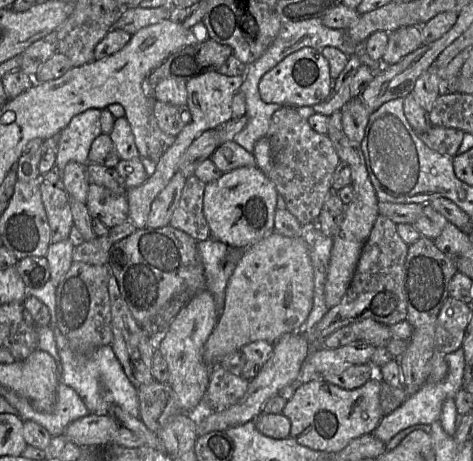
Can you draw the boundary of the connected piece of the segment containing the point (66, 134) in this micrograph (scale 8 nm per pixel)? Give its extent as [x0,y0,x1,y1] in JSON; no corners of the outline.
[55,108,101,188]

